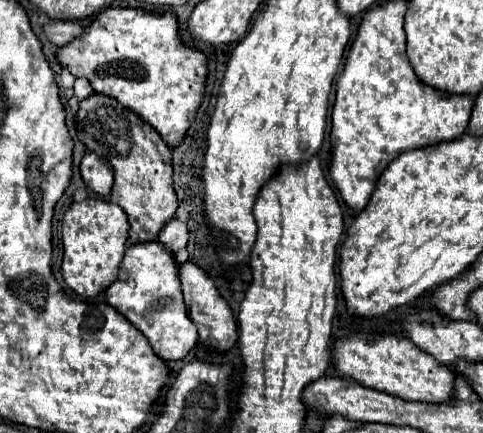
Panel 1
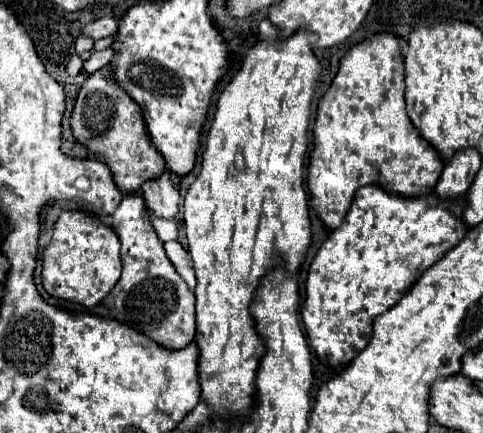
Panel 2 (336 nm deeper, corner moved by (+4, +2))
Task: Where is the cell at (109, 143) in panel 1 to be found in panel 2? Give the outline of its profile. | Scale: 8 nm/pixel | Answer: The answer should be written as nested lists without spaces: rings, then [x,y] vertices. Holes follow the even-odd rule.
[[[111,66],[93,72],[81,86],[71,116],[71,130],[79,144],[107,158],[115,184],[125,194],[139,190],[145,180],[157,178],[165,172],[165,160],[149,140],[141,108],[117,86]]]

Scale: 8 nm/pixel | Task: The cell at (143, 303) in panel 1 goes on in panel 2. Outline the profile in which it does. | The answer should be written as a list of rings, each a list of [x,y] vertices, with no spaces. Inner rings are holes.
[[[123,196],[113,214],[113,230],[121,240],[123,274],[103,300],[105,308],[109,308],[119,322],[143,332],[165,348],[181,350],[189,346],[195,340],[195,296],[165,256],[163,242],[157,240],[149,224],[143,198]]]

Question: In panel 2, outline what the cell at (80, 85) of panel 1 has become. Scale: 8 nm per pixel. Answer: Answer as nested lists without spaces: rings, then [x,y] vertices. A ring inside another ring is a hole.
[[[107,48],[107,50],[95,52],[93,56],[89,56],[89,60],[85,60],[85,64],[83,64],[83,70],[85,70],[87,74],[93,74],[95,70],[99,70],[99,68],[107,66],[107,64],[113,60],[113,56],[115,56],[113,48]]]

